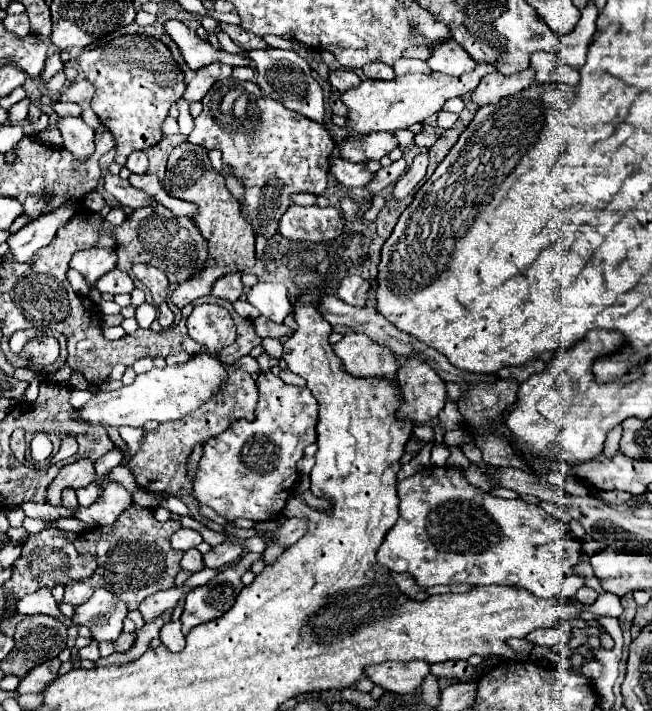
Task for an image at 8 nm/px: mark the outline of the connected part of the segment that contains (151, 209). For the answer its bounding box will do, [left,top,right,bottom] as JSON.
[112,206,208,277]

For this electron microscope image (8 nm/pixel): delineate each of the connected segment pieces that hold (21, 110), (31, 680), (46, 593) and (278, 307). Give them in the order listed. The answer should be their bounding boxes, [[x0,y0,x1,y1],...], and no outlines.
[[8,96,30,124],[18,660,60,694],[18,590,74,628],[246,282,290,322]]

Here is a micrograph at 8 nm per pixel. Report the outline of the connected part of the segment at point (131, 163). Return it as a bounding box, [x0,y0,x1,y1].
[126,152,148,174]

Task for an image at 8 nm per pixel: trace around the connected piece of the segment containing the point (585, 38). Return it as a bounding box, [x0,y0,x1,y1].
[560,4,598,66]

